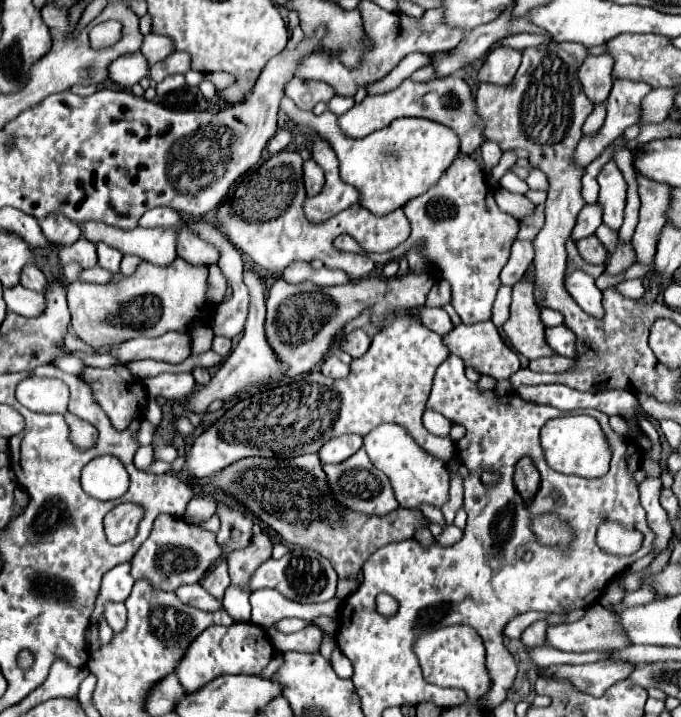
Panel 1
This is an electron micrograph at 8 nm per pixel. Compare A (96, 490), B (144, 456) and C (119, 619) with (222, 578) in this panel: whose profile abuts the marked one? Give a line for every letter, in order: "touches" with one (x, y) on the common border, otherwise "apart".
A: apart
B: apart
C: apart

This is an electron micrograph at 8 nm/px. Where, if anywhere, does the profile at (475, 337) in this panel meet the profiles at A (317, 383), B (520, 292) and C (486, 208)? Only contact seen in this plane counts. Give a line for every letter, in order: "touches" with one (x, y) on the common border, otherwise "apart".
A: touches (445, 345)
B: touches (512, 348)
C: touches (475, 322)

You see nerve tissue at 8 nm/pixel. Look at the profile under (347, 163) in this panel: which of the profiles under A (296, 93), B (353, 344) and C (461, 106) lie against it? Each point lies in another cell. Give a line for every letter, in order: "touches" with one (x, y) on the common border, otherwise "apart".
A: touches (296, 105)
B: apart
C: touches (399, 118)

